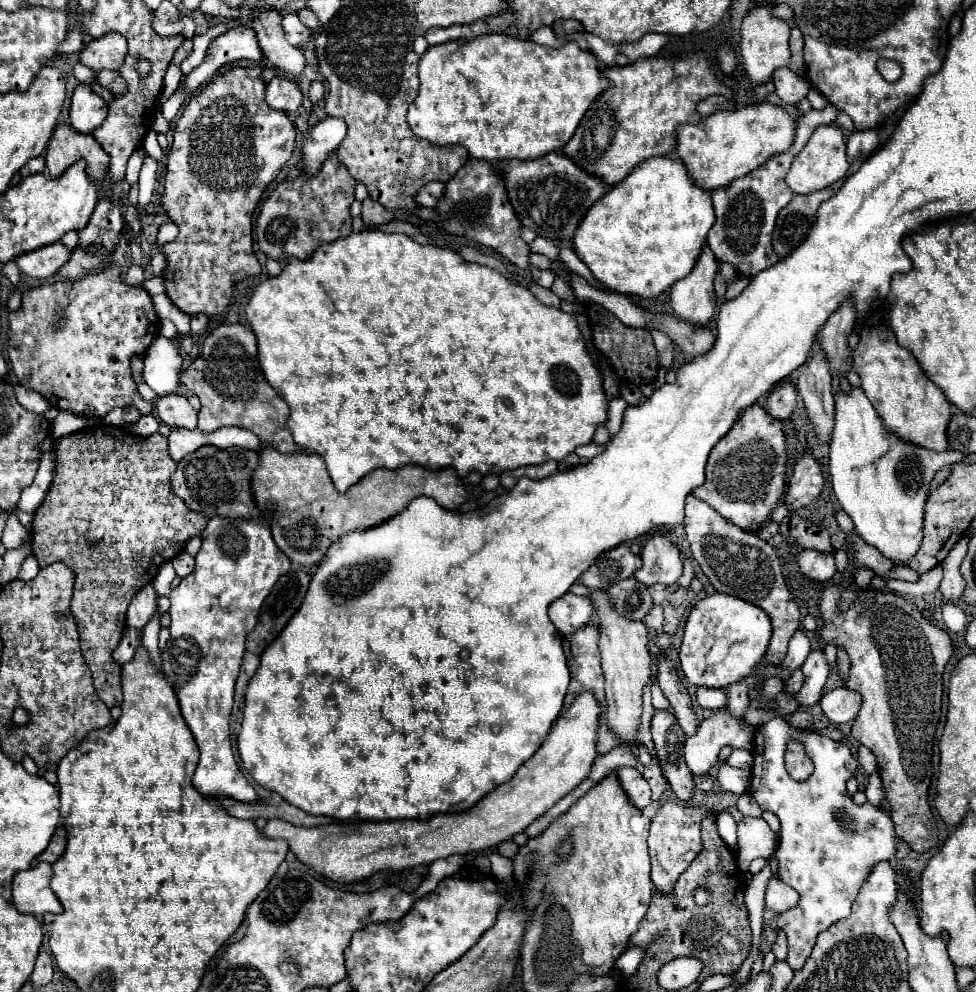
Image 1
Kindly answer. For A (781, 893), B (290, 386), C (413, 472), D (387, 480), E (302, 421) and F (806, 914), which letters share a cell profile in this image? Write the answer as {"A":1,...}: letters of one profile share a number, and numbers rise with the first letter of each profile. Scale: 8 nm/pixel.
{"A":1,"B":2,"C":3,"D":3,"E":2,"F":4}

